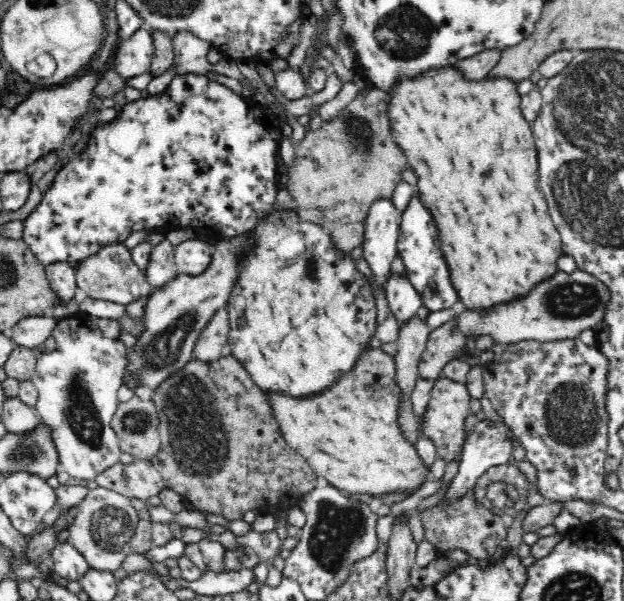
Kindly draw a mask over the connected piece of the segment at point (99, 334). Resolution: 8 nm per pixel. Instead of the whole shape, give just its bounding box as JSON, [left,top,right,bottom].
[30,312,127,484]

